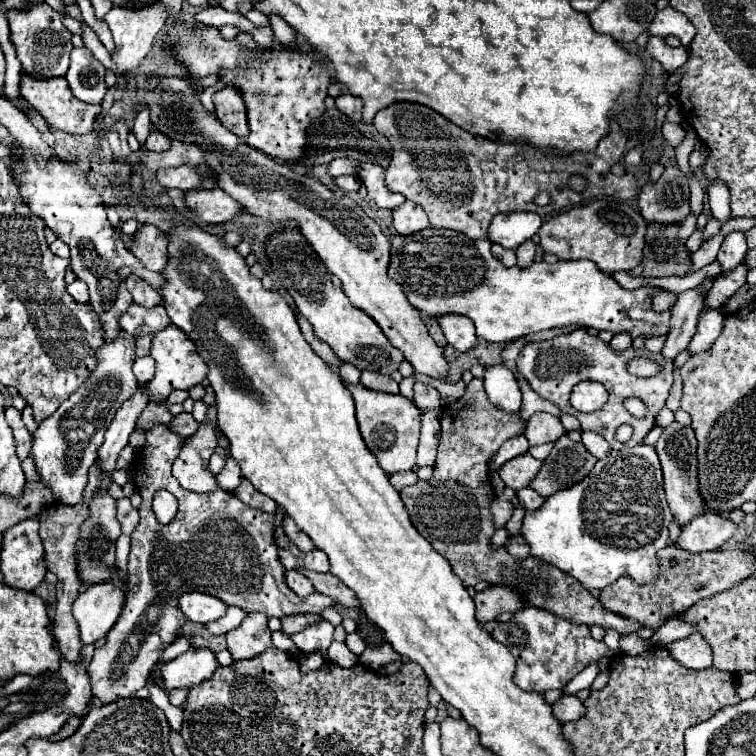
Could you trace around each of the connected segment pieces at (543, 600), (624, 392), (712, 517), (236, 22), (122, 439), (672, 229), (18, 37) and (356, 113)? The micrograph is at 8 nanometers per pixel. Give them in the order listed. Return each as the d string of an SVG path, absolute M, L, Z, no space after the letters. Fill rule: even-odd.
M474 378L466 386L462 398L442 408L440 424L440 460L436 460L432 478L424 482L418 480L414 486L404 488L400 496L416 530L450 562L454 572L462 578L464 586L476 586L482 580L490 586L508 586L524 598L526 606L548 610L576 624L598 624L604 630L614 628L620 634L630 634L642 628L636 626L636 622L628 622L626 618L604 610L598 598L594 598L576 578L558 570L556 566L532 556L524 560L514 558L508 554L506 546L492 548L490 540L496 528L490 514L494 492L488 478L488 464L496 456L502 442L524 432L518 414L504 414L502 410L496 410L484 394L482 380Z
M578 328L574 332L568 332L568 334L560 334L560 336L554 336L550 340L542 340L542 342L530 342L522 348L520 356L518 356L518 372L526 378L526 382L530 384L530 388L540 394L542 398L550 400L552 404L556 404L562 412L566 414L572 414L580 420L580 426L582 430L590 430L590 432L596 432L600 436L606 438L606 442L610 444L612 450L620 450L622 446L636 446L636 444L642 444L644 438L648 436L648 432L656 426L656 416L658 412L666 406L666 398L668 398L668 390L672 386L672 362L664 362L664 358L660 358L660 354L650 354L648 350L624 350L624 352L614 352L610 350L608 344L604 344L598 336L590 336L584 328ZM632 358L648 358L648 360L654 360L662 366L660 374L656 376L650 376L650 378L638 378L634 374L628 372L628 362ZM582 380L596 380L596 382L602 382L610 394L608 402L606 402L606 408L598 410L598 412L592 412L592 414L584 414L584 412L578 412L570 406L568 402L568 396L572 392L572 388L582 382ZM626 396L638 396L646 402L648 406L648 416L646 418L634 418L626 412L626 408L622 406L624 398ZM620 424L630 424L634 426L634 436L632 440L628 440L626 444L618 444L618 440L614 438L614 432Z
M704 512L682 528L678 548L688 552L718 550L736 532L736 524L726 514Z
M208 6L208 8L200 10L194 16L194 20L202 22L202 24L208 24L208 26L216 26L216 28L220 28L224 24L230 24L230 26L236 26L244 32L254 32L254 28L256 28L246 16L242 16L238 12L228 12L222 6Z
M138 384L136 392L132 398L128 398L114 414L114 420L110 422L108 430L106 430L106 440L98 450L98 458L104 466L104 474L112 474L112 470L116 468L116 460L122 452L122 448L128 444L128 436L130 432L136 428L136 420L142 414L142 410L148 404L148 390L144 384Z
M648 224L644 260L638 268L630 270L630 274L644 278L688 276L692 258L684 242L678 242L680 226L682 224Z
M28 2L22 10L8 10L6 14L10 26L10 38L16 46L16 56L22 62L22 68L36 78L64 76L68 70L68 56L72 52L72 32L62 24L62 14L50 8L46 2L36 4Z
M352 94L336 96L336 108L342 114L346 114L350 120L360 120L362 116L362 102L358 96L352 96Z

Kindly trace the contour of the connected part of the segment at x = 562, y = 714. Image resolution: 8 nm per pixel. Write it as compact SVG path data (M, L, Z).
M562 696L552 704L552 712L554 712L554 718L564 724L564 722L572 722L576 718L582 718L584 704L576 696Z

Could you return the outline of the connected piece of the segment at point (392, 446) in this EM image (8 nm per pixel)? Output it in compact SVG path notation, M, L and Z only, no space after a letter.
M346 384L356 402L356 420L362 432L362 438L370 452L376 456L380 468L390 476L394 472L406 472L416 466L416 448L420 438L420 410L412 400L406 400L400 394L380 394L374 390L364 390L364 386Z

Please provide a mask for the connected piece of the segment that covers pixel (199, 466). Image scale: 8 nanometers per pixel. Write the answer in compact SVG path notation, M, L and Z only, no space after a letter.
M208 408L206 422L200 424L198 432L186 442L172 466L174 478L182 488L190 492L214 492L218 490L216 476L208 470L208 460L218 448L222 430L216 422L216 408Z

